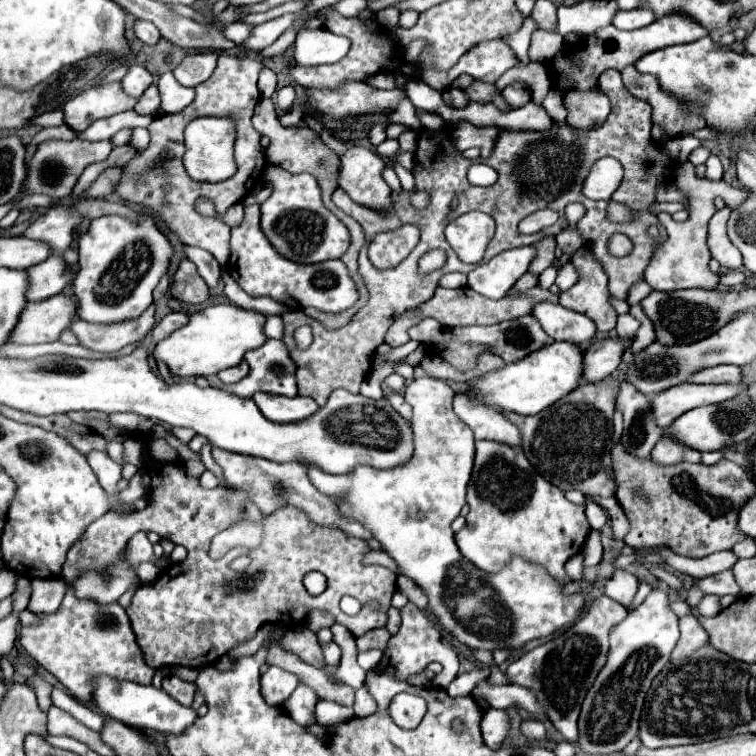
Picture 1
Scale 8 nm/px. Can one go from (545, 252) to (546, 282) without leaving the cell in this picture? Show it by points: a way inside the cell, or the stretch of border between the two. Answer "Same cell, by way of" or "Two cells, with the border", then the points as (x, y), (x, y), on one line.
Two cells, with the border (538, 277), (545, 269), (547, 269), (549, 266), (554, 265)

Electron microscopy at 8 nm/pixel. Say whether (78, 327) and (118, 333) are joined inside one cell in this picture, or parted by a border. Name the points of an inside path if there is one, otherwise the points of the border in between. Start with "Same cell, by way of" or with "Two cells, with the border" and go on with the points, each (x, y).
Same cell, by way of (98, 331)

